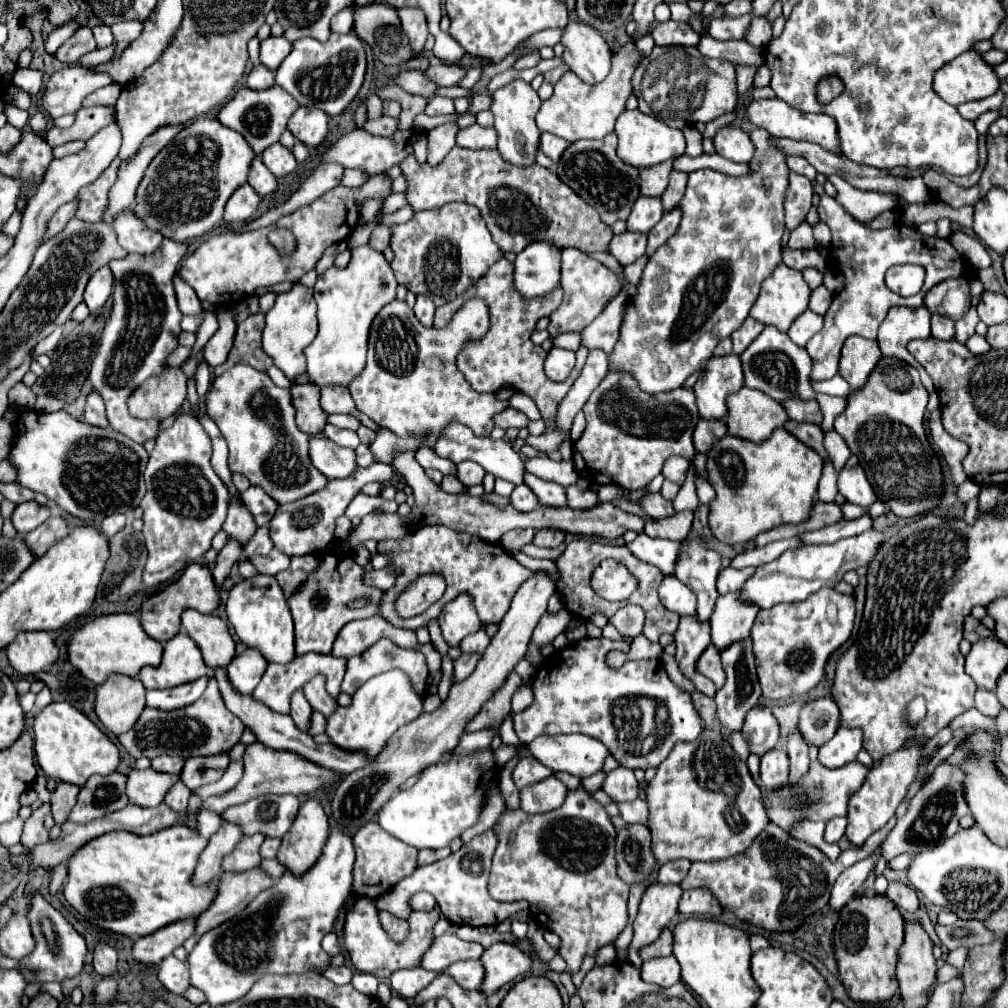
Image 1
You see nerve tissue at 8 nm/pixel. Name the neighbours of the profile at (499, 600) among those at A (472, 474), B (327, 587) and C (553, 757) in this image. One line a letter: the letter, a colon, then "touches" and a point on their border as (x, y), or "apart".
A: apart
B: touches (380, 602)
C: apart

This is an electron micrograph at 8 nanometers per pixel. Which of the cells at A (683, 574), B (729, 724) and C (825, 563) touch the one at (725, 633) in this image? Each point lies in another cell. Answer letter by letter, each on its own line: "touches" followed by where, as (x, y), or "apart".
A: touches (714, 607)
B: touches (734, 643)
C: touches (746, 601)

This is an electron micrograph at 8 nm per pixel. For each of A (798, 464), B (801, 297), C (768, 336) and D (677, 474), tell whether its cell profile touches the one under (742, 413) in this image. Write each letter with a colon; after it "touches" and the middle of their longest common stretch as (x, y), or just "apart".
A: touches (755, 441)
B: apart
C: touches (764, 393)
D: apart

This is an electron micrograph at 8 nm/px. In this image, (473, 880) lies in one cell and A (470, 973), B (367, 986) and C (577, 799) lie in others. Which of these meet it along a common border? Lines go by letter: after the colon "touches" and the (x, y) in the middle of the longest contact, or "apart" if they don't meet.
A: apart
B: apart
C: touches (489, 877)

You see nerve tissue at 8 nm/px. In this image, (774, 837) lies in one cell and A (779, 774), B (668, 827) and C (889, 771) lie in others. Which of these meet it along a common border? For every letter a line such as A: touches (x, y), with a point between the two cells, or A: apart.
A: apart
B: touches (737, 853)
C: touches (875, 831)

